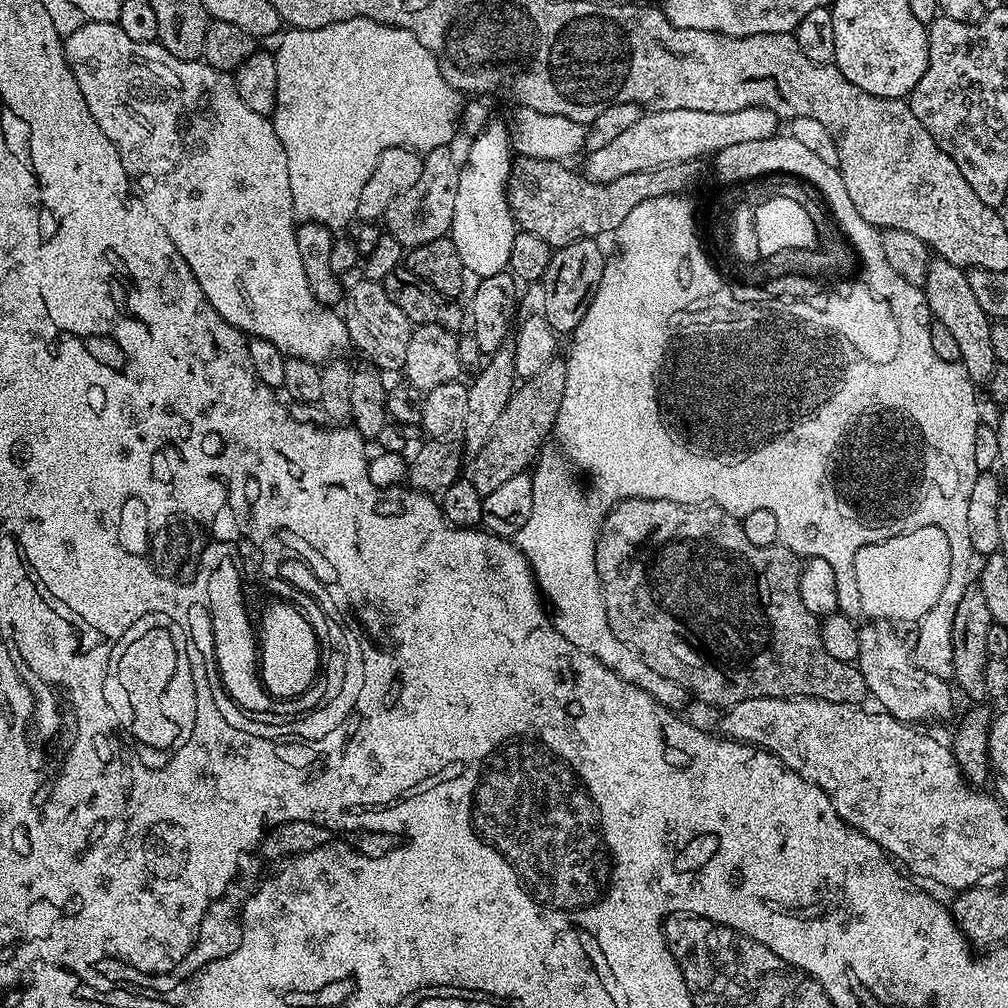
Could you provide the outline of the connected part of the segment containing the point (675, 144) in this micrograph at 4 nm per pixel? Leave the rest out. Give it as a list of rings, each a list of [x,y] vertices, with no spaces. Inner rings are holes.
[[[743,108],[733,112],[711,112],[710,110],[652,110],[641,115],[639,122],[630,130],[618,134],[614,142],[602,146],[602,150],[588,152],[589,180],[609,184],[611,180],[626,174],[652,172],[655,168],[669,168],[672,164],[687,164],[699,161],[699,156],[711,157],[726,146],[738,146],[738,142],[758,142],[777,135],[777,113],[768,108]]]

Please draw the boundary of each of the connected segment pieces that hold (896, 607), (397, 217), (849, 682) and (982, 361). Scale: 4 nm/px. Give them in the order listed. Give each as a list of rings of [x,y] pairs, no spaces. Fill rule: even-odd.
[[[918,527],[863,546],[854,554],[854,596],[871,617],[920,622],[942,598],[942,590],[950,583],[952,567],[952,541],[948,535],[941,527]]]
[[[445,146],[427,153],[424,156],[422,178],[418,178],[418,182],[414,182],[414,186],[410,186],[406,194],[398,194],[398,198],[390,202],[387,214],[382,217],[387,235],[398,238],[398,242],[404,245],[405,249],[417,248],[451,233],[461,170],[461,165],[456,164],[455,158],[452,157],[452,150],[451,147]]]
[[[629,498],[619,501],[608,509],[601,525],[600,538],[596,546],[596,572],[600,575],[600,591],[604,593],[604,605],[608,611],[610,630],[622,643],[636,651],[662,678],[670,678],[688,689],[693,697],[708,704],[731,706],[743,700],[754,700],[757,696],[817,696],[839,704],[859,705],[863,696],[869,695],[864,676],[855,663],[839,660],[826,650],[820,633],[821,621],[802,602],[799,590],[802,564],[795,552],[783,546],[759,548],[746,538],[743,523],[724,508],[679,504],[669,500],[647,500]]]
[[[932,258],[928,261],[922,287],[928,300],[928,308],[932,311],[933,321],[946,326],[958,342],[959,363],[964,365],[973,382],[987,382],[998,363],[992,349],[993,321],[978,303],[978,298],[968,281],[968,272],[946,260]]]

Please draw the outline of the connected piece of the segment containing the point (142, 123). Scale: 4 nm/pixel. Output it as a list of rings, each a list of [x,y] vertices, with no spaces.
[[[89,20],[82,26],[78,26],[78,30],[74,30],[74,34],[63,37],[64,56],[68,60],[70,70],[74,74],[74,78],[78,82],[78,86],[82,90],[82,98],[86,98],[86,106],[90,106],[90,114],[94,114],[94,122],[98,122],[98,126],[102,126],[102,134],[106,134],[106,138],[110,138],[110,142],[114,142],[114,146],[118,150],[120,160],[124,164],[124,168],[128,172],[129,180],[134,182],[135,191],[138,193],[140,200],[146,206],[146,210],[150,210],[150,214],[154,214],[154,218],[162,226],[162,230],[166,230],[166,234],[170,238],[170,242],[174,242],[174,246],[178,246],[178,254],[182,254],[182,258],[186,258],[186,262],[190,266],[190,270],[194,274],[194,278],[198,278],[198,286],[202,286],[202,290],[206,294],[206,298],[210,302],[210,306],[214,306],[214,310],[218,310],[218,314],[222,314],[222,318],[226,318],[226,322],[230,322],[234,327],[240,329],[241,332],[249,337],[269,340],[284,353],[285,357],[295,358],[298,360],[307,360],[309,364],[323,365],[325,362],[335,361],[334,358],[343,350],[349,347],[348,326],[343,315],[340,316],[329,305],[318,302],[318,298],[314,298],[314,294],[310,290],[310,282],[306,282],[306,270],[302,270],[302,258],[298,255],[298,242],[296,241],[296,230],[298,227],[297,217],[292,211],[292,195],[290,194],[290,166],[286,162],[286,150],[282,146],[282,142],[278,138],[275,126],[272,125],[269,117],[262,114],[254,114],[254,110],[250,110],[250,106],[246,106],[246,102],[242,102],[242,98],[236,89],[236,81],[227,72],[220,72],[216,68],[211,68],[209,64],[204,63],[203,59],[199,60],[179,60],[174,58],[174,54],[170,54],[170,50],[166,50],[158,42],[147,44],[146,42],[134,42],[134,38],[128,37],[122,31],[119,23],[111,24],[110,22],[98,22],[97,20]]]

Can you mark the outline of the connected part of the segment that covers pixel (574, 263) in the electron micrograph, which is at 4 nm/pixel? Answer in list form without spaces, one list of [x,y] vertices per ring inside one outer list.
[[[596,238],[570,242],[570,246],[553,251],[552,261],[542,281],[544,308],[542,314],[557,334],[571,334],[582,322],[590,302],[596,297],[604,277],[606,255],[600,249],[601,241]]]

